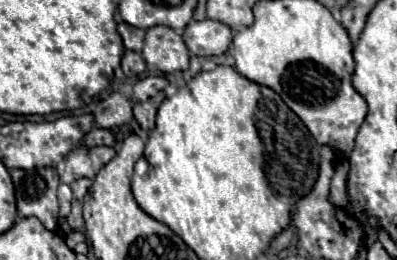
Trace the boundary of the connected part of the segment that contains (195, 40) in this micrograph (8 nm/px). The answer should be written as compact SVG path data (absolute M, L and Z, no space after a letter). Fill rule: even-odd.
M216 20L190 22L182 34L186 48L196 56L224 54L232 42L232 30Z

